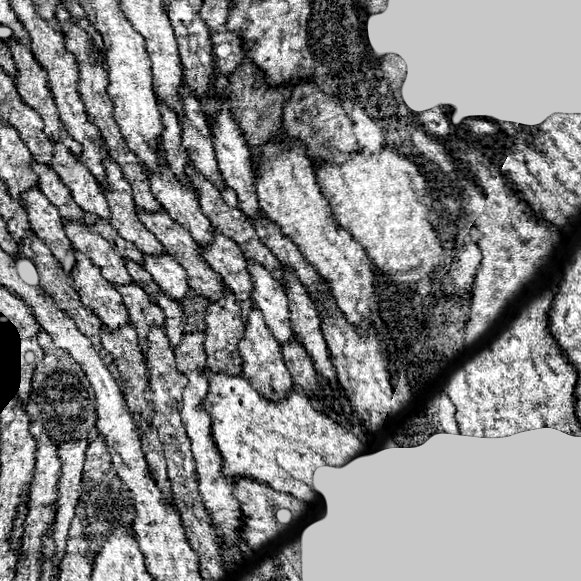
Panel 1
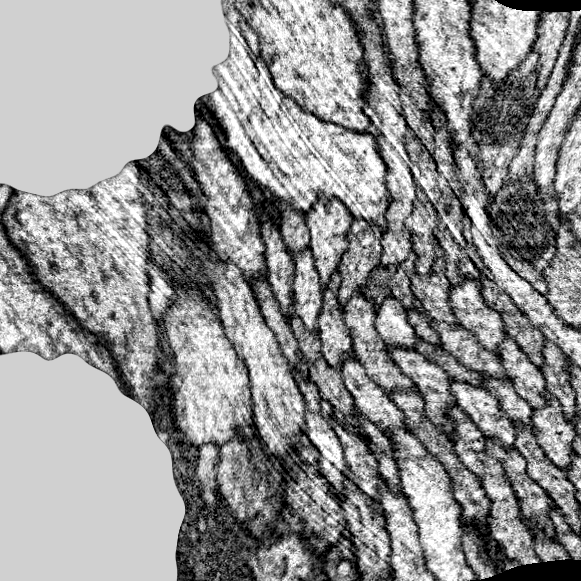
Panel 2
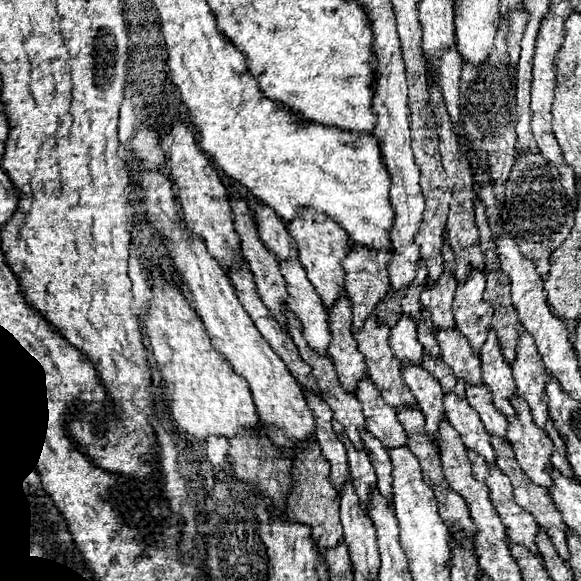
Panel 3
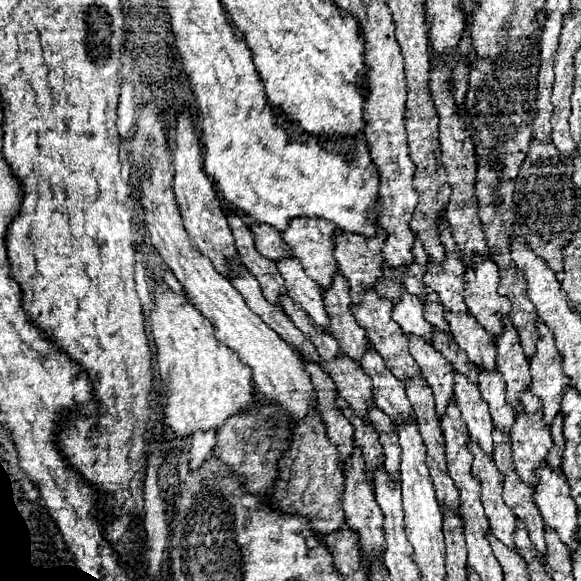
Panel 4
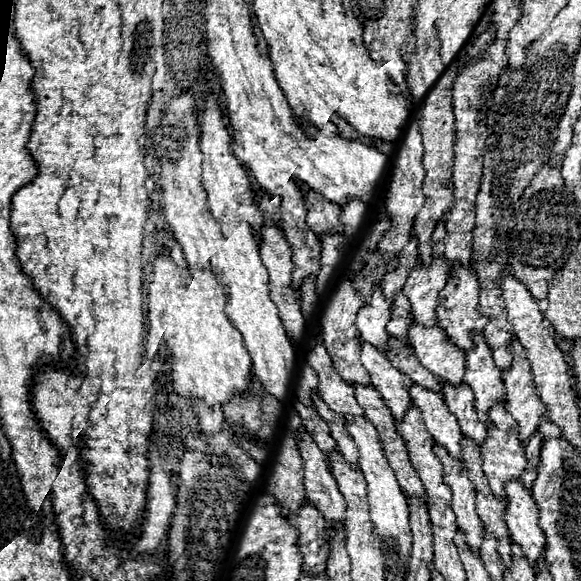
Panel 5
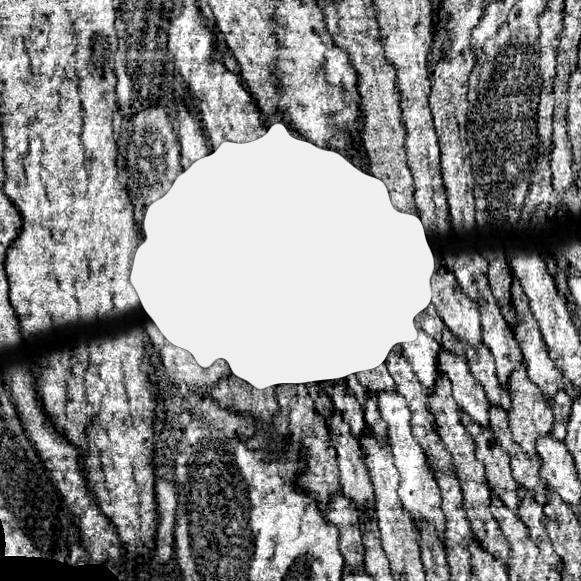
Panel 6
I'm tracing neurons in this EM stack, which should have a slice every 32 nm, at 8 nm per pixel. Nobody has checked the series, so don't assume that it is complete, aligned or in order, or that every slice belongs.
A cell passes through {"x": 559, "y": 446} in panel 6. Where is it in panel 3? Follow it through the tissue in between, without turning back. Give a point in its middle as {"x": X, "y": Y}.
{"x": 570, "y": 499}

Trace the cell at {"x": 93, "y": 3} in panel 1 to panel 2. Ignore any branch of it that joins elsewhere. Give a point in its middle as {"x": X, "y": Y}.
{"x": 429, "y": 489}

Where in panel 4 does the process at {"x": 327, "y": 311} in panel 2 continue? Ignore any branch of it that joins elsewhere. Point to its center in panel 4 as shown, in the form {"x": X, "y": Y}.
{"x": 344, "y": 328}

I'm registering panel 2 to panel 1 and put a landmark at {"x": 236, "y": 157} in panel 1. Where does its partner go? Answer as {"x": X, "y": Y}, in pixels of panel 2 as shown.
{"x": 327, "y": 458}

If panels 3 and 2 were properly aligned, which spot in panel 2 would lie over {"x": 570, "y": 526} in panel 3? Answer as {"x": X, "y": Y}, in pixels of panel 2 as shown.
{"x": 580, "y": 497}

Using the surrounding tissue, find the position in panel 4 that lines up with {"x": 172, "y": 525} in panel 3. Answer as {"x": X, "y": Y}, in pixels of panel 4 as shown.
{"x": 145, "y": 538}

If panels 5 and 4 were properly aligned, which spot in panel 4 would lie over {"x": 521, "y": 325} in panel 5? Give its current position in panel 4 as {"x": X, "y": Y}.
{"x": 542, "y": 301}

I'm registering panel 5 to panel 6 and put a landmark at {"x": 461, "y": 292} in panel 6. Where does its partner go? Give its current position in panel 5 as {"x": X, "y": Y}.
{"x": 449, "y": 339}

